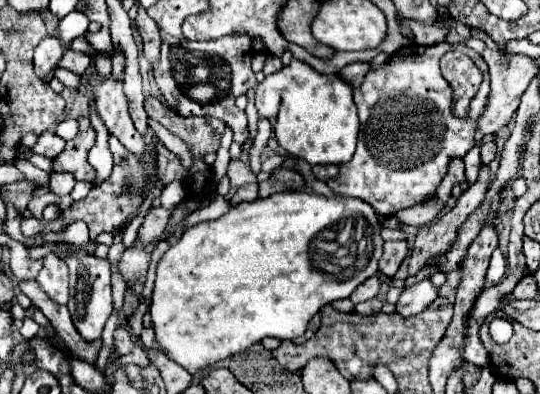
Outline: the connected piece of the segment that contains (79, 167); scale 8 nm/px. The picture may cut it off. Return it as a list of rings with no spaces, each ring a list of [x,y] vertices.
[[[80,117],[78,135],[66,143],[66,149],[54,159],[54,171],[68,171],[76,181],[94,181],[94,169],[88,163],[88,151],[94,145],[94,129],[88,117]]]

